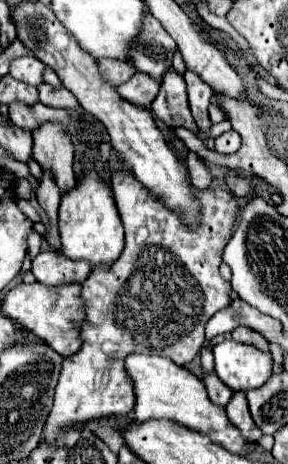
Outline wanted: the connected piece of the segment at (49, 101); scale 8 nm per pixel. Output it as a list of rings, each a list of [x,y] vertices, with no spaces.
[[[42,85],[38,91],[40,91],[40,103],[46,107],[64,107],[64,109],[78,107],[78,101],[68,89],[54,89],[50,85]]]

